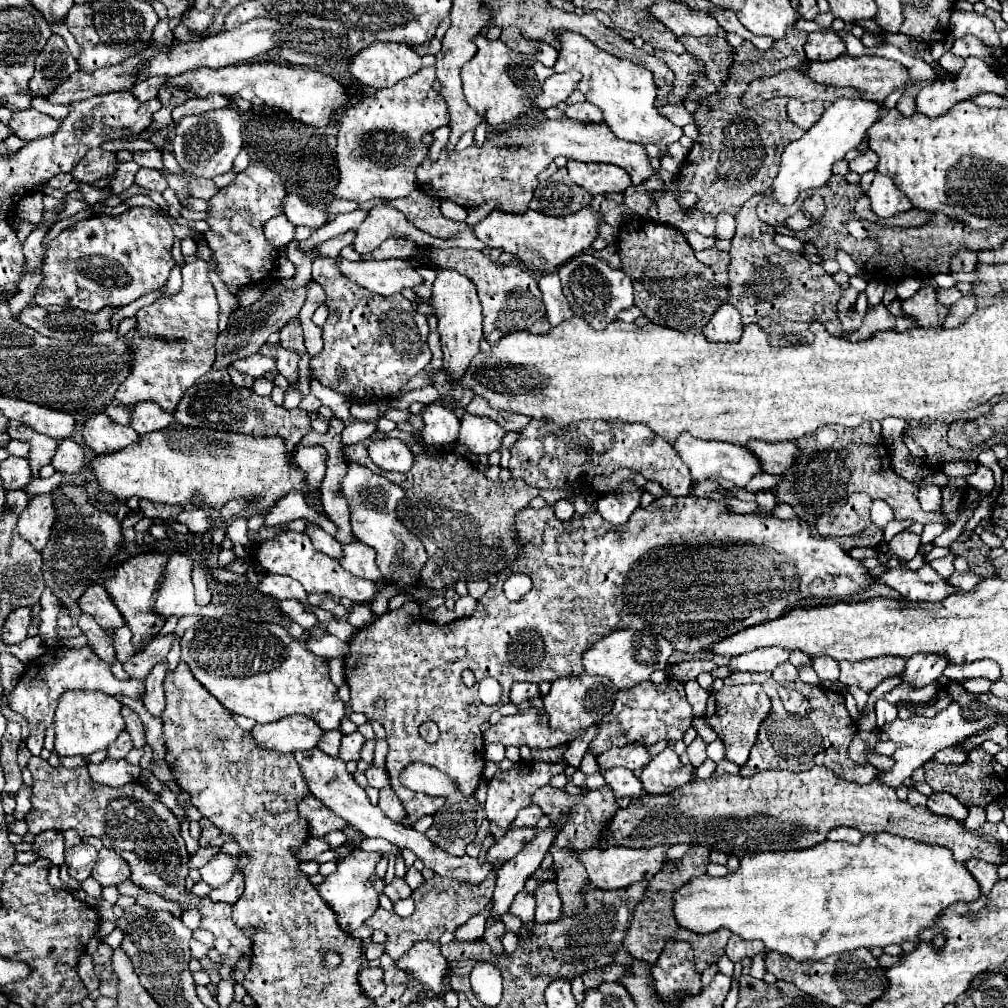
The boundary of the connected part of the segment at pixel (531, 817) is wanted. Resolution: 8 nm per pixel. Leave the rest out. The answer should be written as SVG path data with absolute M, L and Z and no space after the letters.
M528 805L518 813L518 817L514 819L514 825L516 827L536 827L540 817L542 817L542 809L538 805Z

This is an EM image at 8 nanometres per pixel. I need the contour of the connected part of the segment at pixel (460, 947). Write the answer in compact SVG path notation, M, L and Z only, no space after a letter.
M452 941L448 945L442 945L442 955L450 961L454 973L450 977L450 985L454 991L464 993L470 1001L474 1001L474 995L470 993L470 971L472 965L484 959L490 959L494 951L486 941Z

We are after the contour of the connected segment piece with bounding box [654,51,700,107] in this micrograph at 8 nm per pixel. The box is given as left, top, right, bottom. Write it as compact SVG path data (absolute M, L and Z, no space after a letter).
M656 51L654 55L658 59L662 59L674 71L674 89L662 101L656 101L656 107L666 105L666 103L684 101L684 95L690 91L692 81L696 77L700 77L700 63L688 53L676 55L676 53L668 53L668 51Z

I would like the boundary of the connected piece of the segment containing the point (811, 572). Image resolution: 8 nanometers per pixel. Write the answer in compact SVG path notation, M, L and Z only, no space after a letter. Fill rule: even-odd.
M666 495L666 497L660 497L660 499L654 499L650 505L646 507L638 507L630 519L624 523L624 525L610 525L608 521L602 521L602 515L598 511L590 511L586 515L578 515L574 513L570 519L562 521L556 517L554 513L554 507L546 505L544 509L540 511L534 511L530 507L522 509L516 513L514 521L512 521L512 529L522 545L522 549L518 551L518 559L506 567L502 573L498 573L498 581L496 585L492 585L484 597L478 601L474 613L470 617L460 617L448 625L436 625L436 623L430 623L426 621L424 617L414 617L414 615L408 615L404 609L396 609L396 611L388 611L380 617L376 617L372 623L360 627L354 637L350 639L348 643L348 655L344 657L344 669L346 669L346 683L350 687L350 707L352 711L360 711L368 717L368 721L378 721L382 723L382 727L386 729L388 733L388 757L386 757L386 771L390 775L390 785L394 789L394 793L398 795L398 799L402 801L404 809L406 809L406 817L402 821L404 827L414 827L414 823L424 817L424 815L434 815L442 805L444 805L444 797L430 797L426 793L416 793L416 791L410 791L406 789L398 777L402 773L402 769L406 769L410 763L428 763L432 767L436 767L438 771L442 771L444 775L448 775L454 785L458 787L458 791L462 795L472 795L478 787L478 781L482 777L482 767L484 767L484 741L482 741L482 731L480 731L480 725L484 721L488 721L488 717L504 703L508 703L508 691L512 687L512 683L516 681L530 681L530 683L544 683L544 681L556 681L558 677L566 677L566 675L580 675L584 671L584 665L582 665L582 655L594 645L598 643L602 637L614 633L614 631L620 631L620 629L638 629L638 631L644 631L644 629L650 629L658 635L664 635L666 641L672 643L672 647L676 651L682 651L682 653L698 653L698 651L706 651L710 647L710 643L714 645L718 639L724 639L724 637L730 637L742 629L748 629L752 625L758 625L758 623L764 623L764 621L772 621L776 617L780 617L786 609L790 609L796 601L800 599L806 599L806 597L822 597L822 599L844 599L844 597L856 597L858 591L862 593L864 601L866 599L872 599L872 597L890 597L890 599L902 599L898 597L898 593L894 593L894 589L886 589L884 585L870 585L870 589L862 589L862 585L866 585L866 581L874 581L864 565L856 559L852 559L840 545L836 539L824 539L824 537L814 537L812 531L810 531L810 525L806 519L802 517L794 517L794 519L778 519L774 515L740 515L740 513L730 513L726 509L724 503L718 503L718 501L712 501L712 499L704 499L704 497L694 497L694 495L686 495L686 497L674 497L674 495ZM510 573L524 573L532 579L532 589L518 601L508 601L504 591L502 591L502 583L504 579L510 575ZM466 669L472 669L474 675L478 677L476 679L476 685L470 689L462 683L462 671ZM484 677L496 677L500 687L502 687L502 699L498 705L484 705L480 699L478 699L478 683L484 679ZM376 697L384 697L386 699L386 705L382 709L376 709L374 703L376 703ZM468 705L478 705L478 715L476 717L470 717L468 715ZM426 721L434 721L438 727L440 727L440 739L430 745L426 743L420 733L418 733L418 727Z

